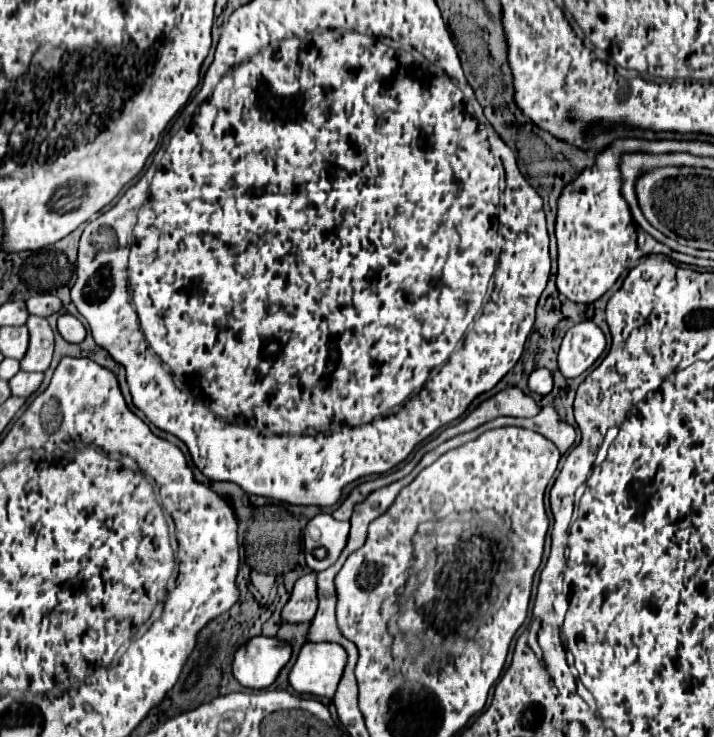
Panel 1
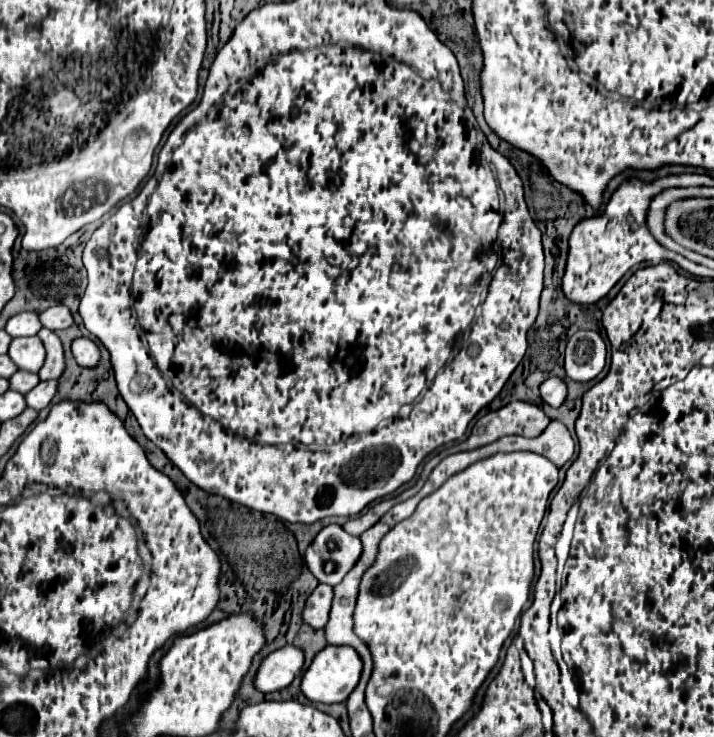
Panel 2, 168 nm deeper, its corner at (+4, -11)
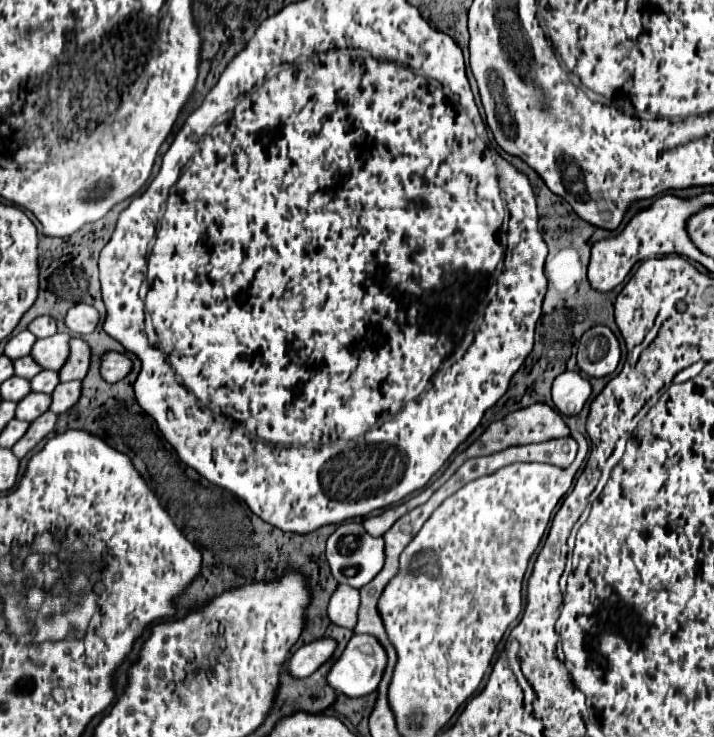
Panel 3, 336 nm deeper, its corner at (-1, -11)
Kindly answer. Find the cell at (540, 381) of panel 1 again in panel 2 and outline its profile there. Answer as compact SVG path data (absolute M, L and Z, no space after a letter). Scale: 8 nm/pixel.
M550 377L540 385L540 395L550 407L560 407L566 399L566 385L558 377Z

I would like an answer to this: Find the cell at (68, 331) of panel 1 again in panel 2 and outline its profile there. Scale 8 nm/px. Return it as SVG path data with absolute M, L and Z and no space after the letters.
M78 337L72 341L72 353L78 365L82 367L94 367L100 359L100 351L96 347L94 341L90 341L88 337Z

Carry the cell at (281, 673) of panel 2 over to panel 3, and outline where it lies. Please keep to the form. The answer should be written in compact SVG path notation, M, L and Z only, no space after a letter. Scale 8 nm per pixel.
M323 637L317 639L313 643L307 643L303 647L299 647L293 657L285 663L285 669L293 675L293 677L309 677L311 673L315 673L323 663L327 663L333 653L337 649L337 641Z

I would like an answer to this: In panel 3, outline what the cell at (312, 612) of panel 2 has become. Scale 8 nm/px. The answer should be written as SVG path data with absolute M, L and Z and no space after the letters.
M339 585L337 591L333 593L331 601L329 601L329 619L335 625L347 627L347 629L355 629L357 625L357 611L359 611L359 589L349 587L349 585Z

